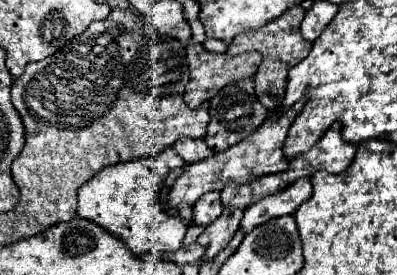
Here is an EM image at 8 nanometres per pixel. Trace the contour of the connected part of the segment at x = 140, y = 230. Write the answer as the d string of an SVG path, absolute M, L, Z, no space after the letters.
M168 149L158 157L136 159L106 167L78 189L76 215L80 219L94 221L110 235L122 239L134 255L144 255L150 251L176 251L186 235L186 223L184 219L172 217L162 211L162 207L158 205L158 197L162 193L166 175L182 165L182 157L178 157L174 149Z

